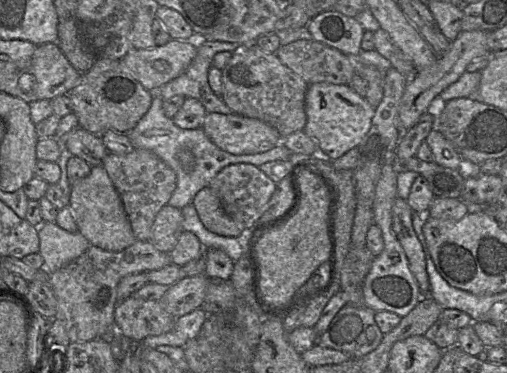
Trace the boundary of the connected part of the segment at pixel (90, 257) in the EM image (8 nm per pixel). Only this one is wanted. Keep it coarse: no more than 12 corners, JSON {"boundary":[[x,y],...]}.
{"boundary":[[136,240],[90,245],[49,275],[71,343],[116,329],[117,286],[171,264]]}

